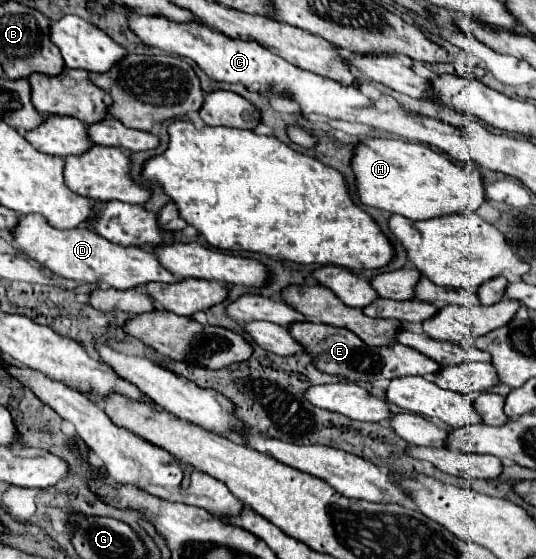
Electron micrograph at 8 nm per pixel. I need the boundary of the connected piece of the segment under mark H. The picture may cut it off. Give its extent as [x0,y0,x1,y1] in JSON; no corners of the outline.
[351,139,485,221]

